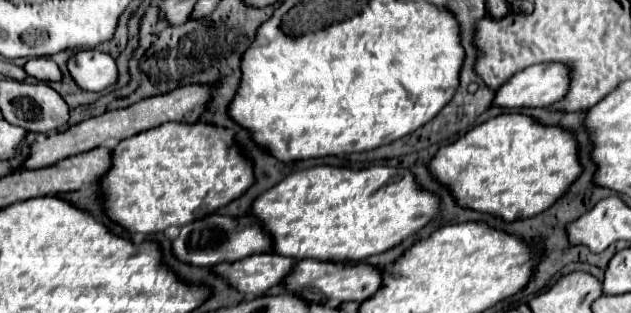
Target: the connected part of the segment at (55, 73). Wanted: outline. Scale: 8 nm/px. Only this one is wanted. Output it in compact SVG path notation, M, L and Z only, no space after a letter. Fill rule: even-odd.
M29 59L23 65L23 69L27 75L35 77L37 81L59 81L61 79L61 71L51 59Z

